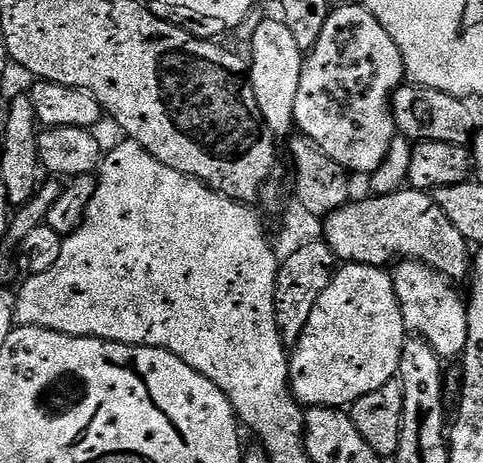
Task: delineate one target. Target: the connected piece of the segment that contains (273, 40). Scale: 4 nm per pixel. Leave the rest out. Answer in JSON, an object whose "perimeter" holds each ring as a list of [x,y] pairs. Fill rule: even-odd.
{"perimeter":[[[283,19],[264,20],[252,32],[250,79],[254,90],[254,102],[258,102],[260,118],[264,125],[276,138],[282,138],[284,135],[287,137],[296,123],[294,94],[298,94],[298,78],[302,78],[305,55],[298,46],[298,41],[294,39],[294,34],[290,34],[290,30],[284,25]]]}

